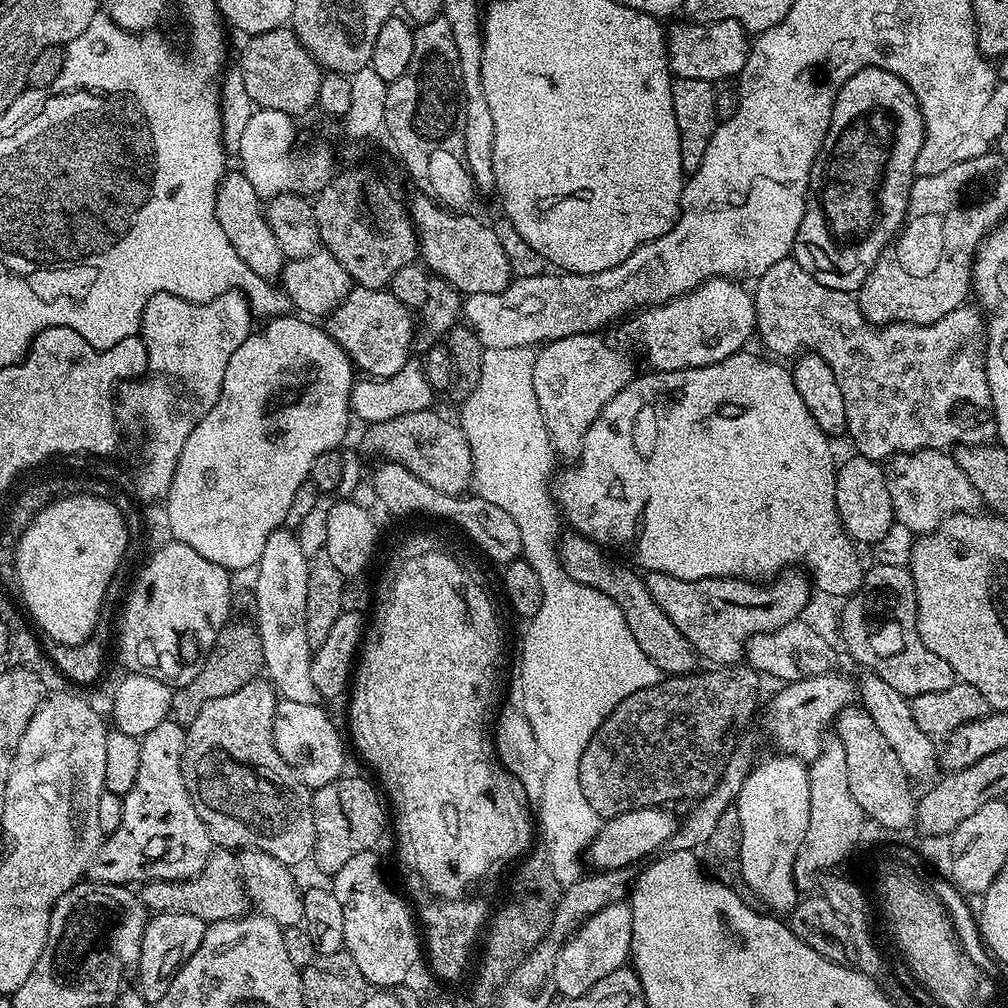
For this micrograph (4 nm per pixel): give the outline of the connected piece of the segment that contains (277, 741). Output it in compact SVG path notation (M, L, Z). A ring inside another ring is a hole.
M277 699L274 710L274 746L278 754L289 766L296 771L300 781L307 788L313 790L326 786L330 782L341 779L344 768L344 744L340 741L340 736L336 733L336 724L323 712L320 704L307 704L306 702L290 702L289 700Z

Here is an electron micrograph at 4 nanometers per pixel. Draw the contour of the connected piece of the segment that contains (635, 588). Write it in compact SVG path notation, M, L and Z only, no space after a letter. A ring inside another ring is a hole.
M569 531L567 534L561 535L558 547L560 562L566 570L566 574L570 578L574 578L574 582L582 582L595 589L604 589L608 595L616 596L616 600L619 600L620 604L624 606L628 621L631 621L640 644L643 644L644 648L656 657L657 662L671 669L669 676L686 676L697 671L698 653L696 649L684 644L684 640L681 640L680 636L676 634L675 628L668 624L670 618L666 618L664 611L656 605L645 577L635 567L632 569L627 568L624 564L612 565L604 557L605 549L601 545L594 540L588 540L578 532Z

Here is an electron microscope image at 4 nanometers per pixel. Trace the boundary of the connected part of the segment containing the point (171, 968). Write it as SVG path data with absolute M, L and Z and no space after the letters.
M157 912L149 919L142 934L142 954L134 973L135 987L149 1006L166 994L176 971L188 961L194 950L198 950L198 946L202 946L205 927L205 920L194 918L194 914Z

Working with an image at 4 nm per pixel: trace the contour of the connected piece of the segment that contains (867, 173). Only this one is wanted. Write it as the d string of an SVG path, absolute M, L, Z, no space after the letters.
M863 68L845 82L844 87L836 96L836 103L832 105L832 125L828 128L826 138L816 156L816 165L812 167L808 206L804 210L802 226L798 226L798 234L792 247L792 256L802 266L802 270L806 270L822 286L830 286L830 290L859 293L870 270L874 270L874 262L878 262L882 250L896 239L900 229L904 227L904 215L908 213L908 199L913 179L916 176L916 159L923 145L924 119L920 113L920 107L910 86L906 86L906 82L902 82L902 78L898 78L898 74L881 68Z

